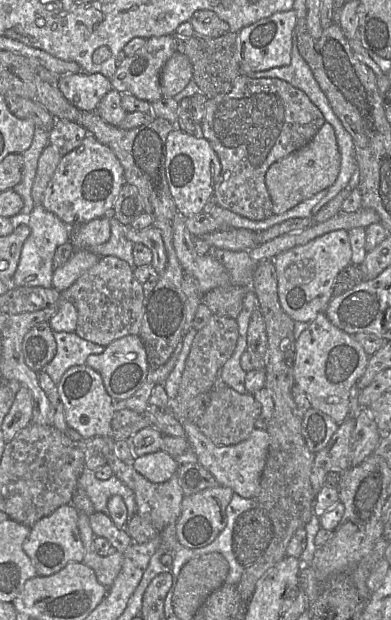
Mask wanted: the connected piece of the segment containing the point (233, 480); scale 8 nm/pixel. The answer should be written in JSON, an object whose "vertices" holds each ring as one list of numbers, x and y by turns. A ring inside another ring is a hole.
{"vertices":[[177,418,182,424,191,449,195,452,198,462,207,469,219,485,231,488,243,498,254,499,259,493,260,480,268,456,270,436,265,429,255,428,249,437,239,444,219,446,206,437,198,425,186,418]]}

